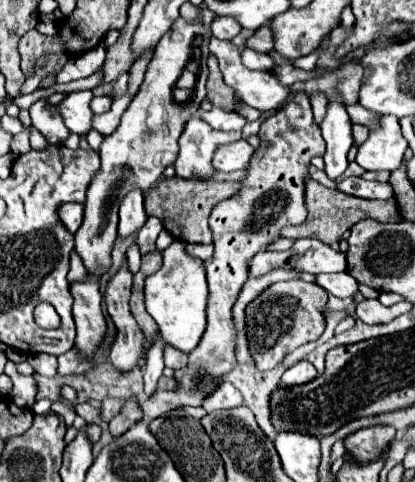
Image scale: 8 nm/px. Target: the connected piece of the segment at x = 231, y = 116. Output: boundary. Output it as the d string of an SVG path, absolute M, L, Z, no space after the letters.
M213 108L211 112L205 112L203 116L209 124L213 124L215 130L243 130L247 120L239 116L237 112L225 112L219 108Z

